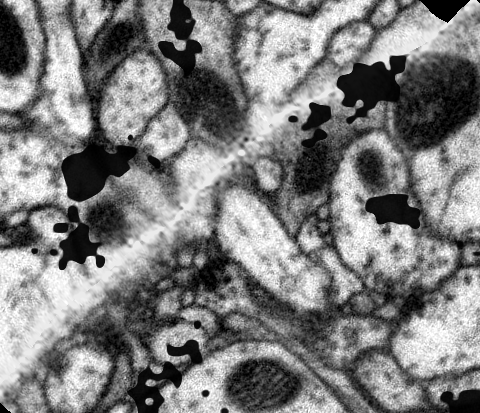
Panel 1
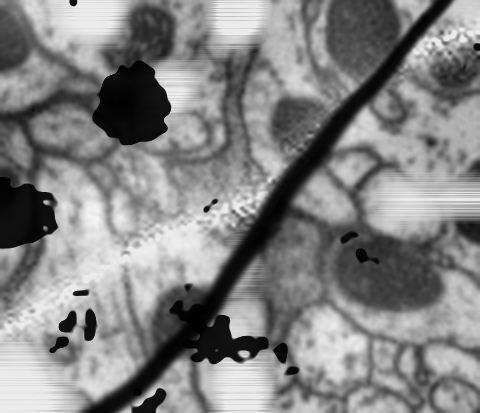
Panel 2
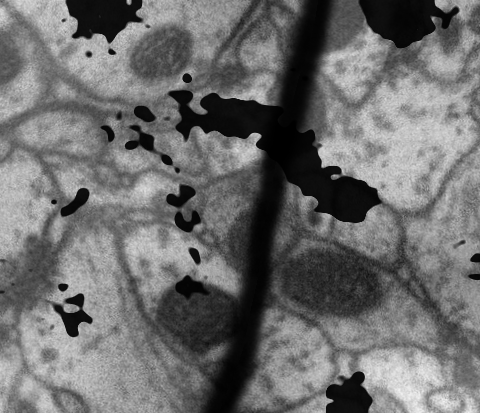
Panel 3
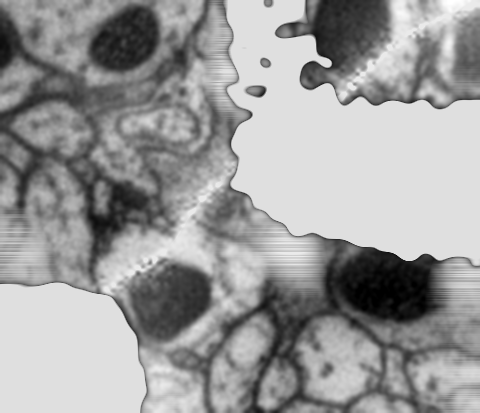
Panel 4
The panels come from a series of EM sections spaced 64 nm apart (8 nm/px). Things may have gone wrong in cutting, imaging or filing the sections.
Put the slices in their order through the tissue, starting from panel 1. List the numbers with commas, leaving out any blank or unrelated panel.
1, 3, 4, 2

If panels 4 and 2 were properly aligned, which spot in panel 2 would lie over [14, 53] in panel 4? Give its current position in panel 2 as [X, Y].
[23, 56]

